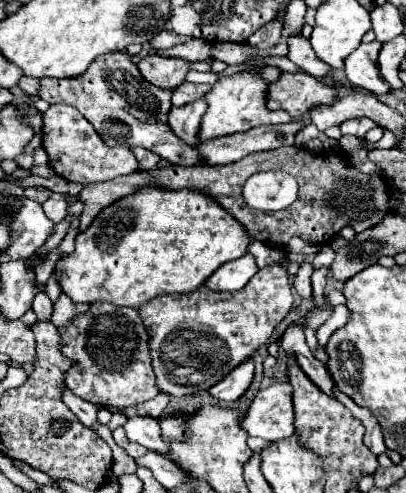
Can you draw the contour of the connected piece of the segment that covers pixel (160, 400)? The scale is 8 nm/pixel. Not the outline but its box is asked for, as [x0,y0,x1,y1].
[122,393,170,419]

